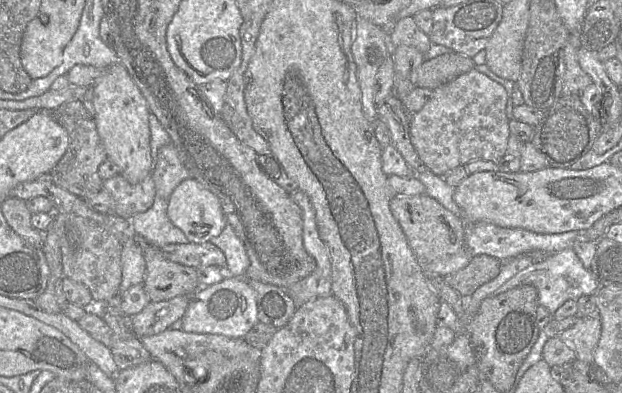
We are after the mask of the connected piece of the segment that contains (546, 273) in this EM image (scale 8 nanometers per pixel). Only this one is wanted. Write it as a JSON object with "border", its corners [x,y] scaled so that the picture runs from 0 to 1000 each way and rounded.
{"border":[[[920,631],[863,659],[857,672],[814,715],[793,753],[838,725],[857,725],[865,740],[865,771],[891,804],[895,786],[912,763],[929,763],[937,751],[957,751],[965,725],[950,690],[941,682]]]}

